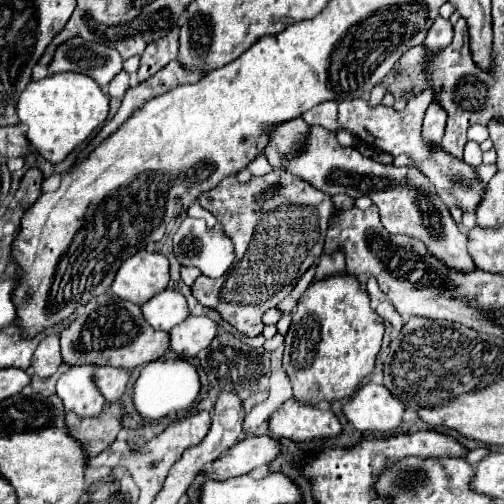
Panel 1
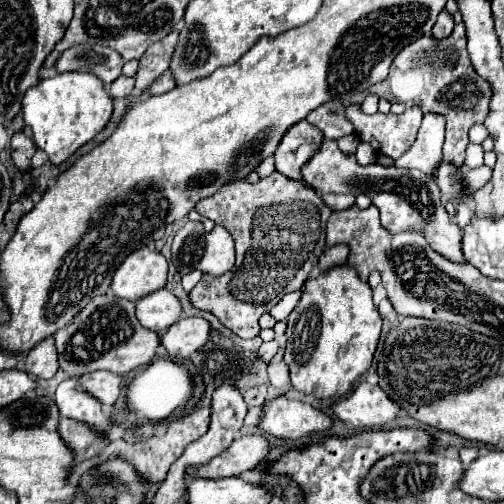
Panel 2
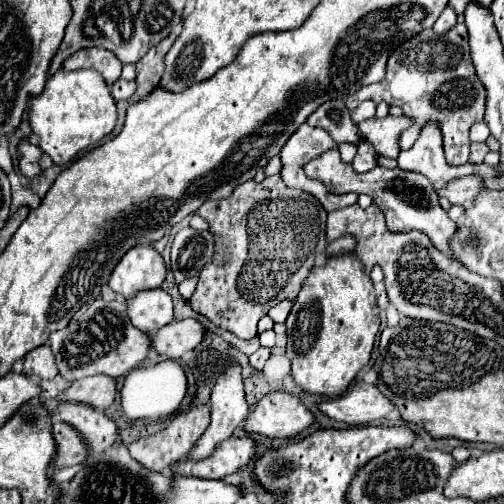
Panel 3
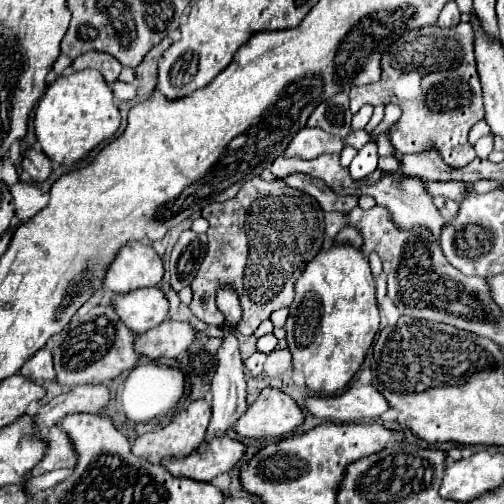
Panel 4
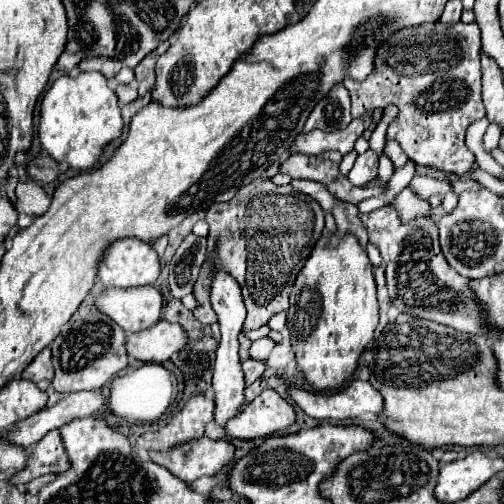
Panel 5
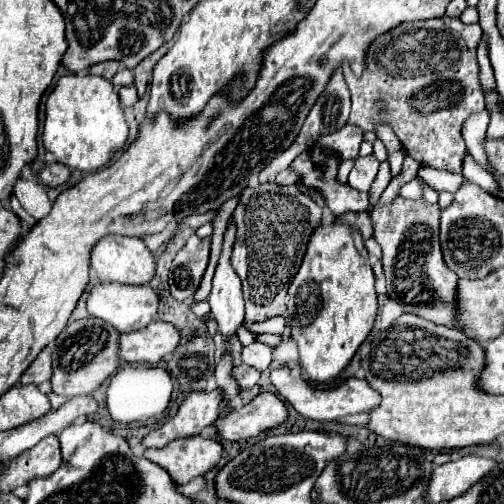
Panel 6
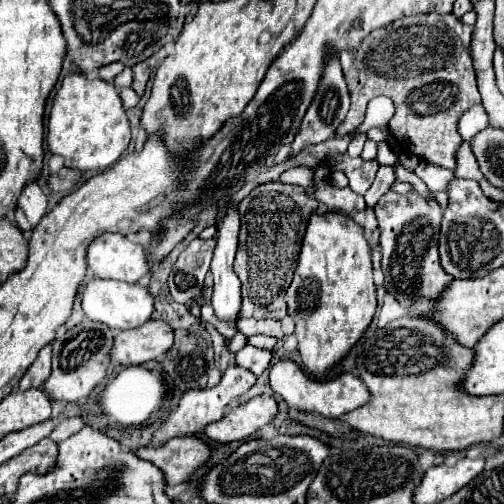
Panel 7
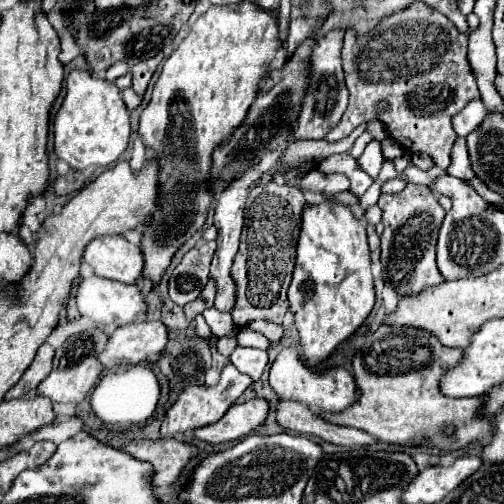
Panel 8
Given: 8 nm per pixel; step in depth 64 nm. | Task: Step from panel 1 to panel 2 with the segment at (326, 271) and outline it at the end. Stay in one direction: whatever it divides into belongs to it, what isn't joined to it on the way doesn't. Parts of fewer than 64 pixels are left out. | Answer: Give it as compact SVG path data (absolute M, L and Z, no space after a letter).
M338 244L338 246L326 248L326 250L322 252L322 256L320 256L318 270L320 270L320 272L328 272L330 268L344 266L344 264L346 264L346 258L348 258L348 246L346 246L346 244Z

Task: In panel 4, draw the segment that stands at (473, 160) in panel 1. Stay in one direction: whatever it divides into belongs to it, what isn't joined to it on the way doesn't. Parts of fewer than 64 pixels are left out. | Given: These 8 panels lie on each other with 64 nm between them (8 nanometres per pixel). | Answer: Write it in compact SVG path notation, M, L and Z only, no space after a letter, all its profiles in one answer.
M492 134L480 138L480 140L474 144L474 152L476 152L476 158L486 158L486 156L492 152Z

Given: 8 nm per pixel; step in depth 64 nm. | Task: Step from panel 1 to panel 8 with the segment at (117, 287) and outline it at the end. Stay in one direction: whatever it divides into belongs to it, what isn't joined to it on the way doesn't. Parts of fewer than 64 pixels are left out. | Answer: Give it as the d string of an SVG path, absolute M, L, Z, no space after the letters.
M124 236L94 238L84 250L84 262L94 268L96 276L124 284L136 284L144 268L140 248L130 244Z

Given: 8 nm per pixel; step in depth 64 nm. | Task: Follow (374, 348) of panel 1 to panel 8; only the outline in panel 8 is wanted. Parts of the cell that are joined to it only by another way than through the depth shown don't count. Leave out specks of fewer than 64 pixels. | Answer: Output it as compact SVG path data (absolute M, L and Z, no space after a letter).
M324 198L304 210L288 302L308 366L328 360L366 322L376 302L370 248L364 222L354 218L346 206Z

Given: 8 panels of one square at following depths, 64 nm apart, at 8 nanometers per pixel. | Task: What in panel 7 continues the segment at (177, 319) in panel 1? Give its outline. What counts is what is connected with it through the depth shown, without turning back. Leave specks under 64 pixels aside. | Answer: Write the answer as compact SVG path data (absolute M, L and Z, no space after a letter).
M96 278L86 284L82 294L82 310L90 320L102 322L114 330L132 330L148 322L154 312L154 296L146 286L126 284L120 280L102 280Z

